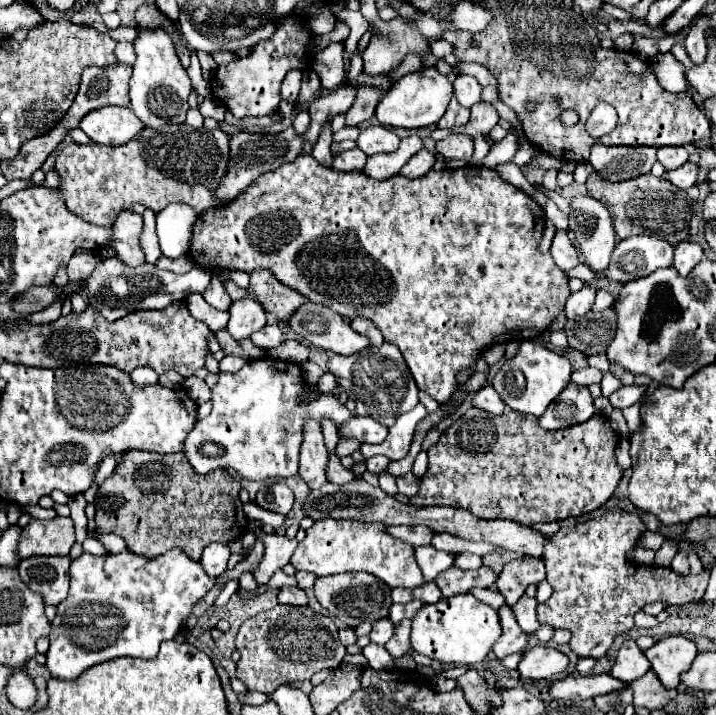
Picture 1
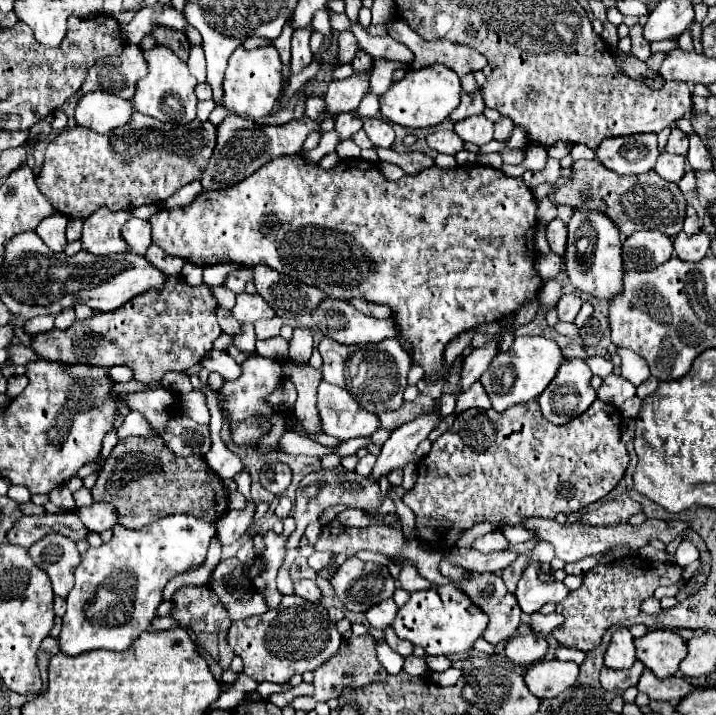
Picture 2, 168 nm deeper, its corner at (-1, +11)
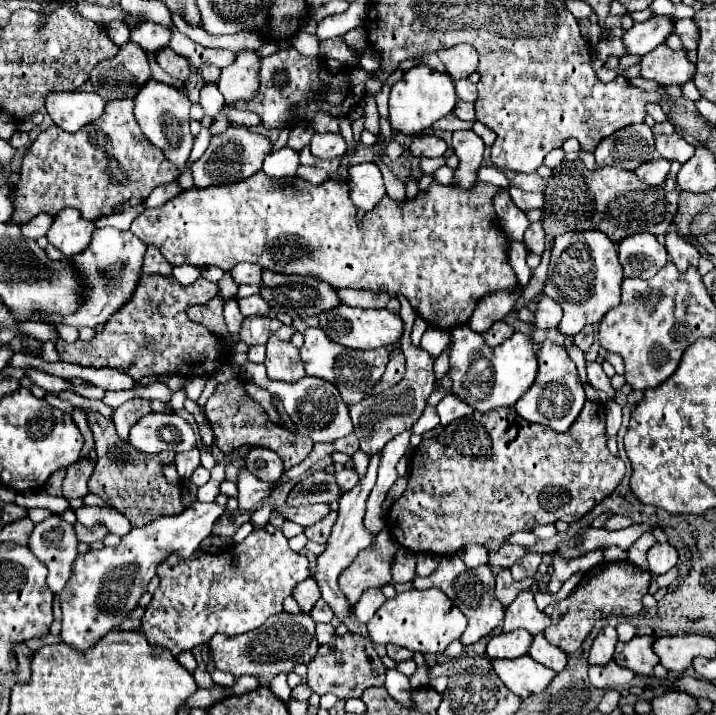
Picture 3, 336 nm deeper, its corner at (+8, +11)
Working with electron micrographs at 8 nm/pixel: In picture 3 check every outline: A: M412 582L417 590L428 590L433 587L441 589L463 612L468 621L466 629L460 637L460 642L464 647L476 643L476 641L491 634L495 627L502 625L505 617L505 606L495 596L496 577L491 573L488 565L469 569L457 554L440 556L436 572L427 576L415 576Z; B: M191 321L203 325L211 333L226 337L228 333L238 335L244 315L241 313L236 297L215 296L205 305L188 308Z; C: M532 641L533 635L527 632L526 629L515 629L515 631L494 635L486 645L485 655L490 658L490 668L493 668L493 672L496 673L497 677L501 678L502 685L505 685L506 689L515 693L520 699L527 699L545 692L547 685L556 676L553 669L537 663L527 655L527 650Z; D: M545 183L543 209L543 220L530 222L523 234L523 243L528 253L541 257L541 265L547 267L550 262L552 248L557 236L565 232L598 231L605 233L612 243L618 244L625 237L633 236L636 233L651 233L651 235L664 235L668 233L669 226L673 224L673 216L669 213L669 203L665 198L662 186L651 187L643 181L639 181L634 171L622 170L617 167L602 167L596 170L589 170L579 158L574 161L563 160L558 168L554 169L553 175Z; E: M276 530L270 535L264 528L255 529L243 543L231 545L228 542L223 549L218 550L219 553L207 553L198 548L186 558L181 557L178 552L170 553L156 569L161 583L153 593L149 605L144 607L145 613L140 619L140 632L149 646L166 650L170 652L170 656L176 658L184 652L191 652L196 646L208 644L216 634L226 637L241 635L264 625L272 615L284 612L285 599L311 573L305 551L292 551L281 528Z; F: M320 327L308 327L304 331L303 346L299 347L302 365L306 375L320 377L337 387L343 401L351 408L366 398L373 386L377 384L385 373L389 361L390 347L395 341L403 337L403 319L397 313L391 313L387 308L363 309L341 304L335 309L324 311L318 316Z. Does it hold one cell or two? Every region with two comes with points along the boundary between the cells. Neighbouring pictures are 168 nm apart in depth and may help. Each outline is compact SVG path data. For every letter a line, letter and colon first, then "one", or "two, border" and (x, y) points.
A: one
B: two, border (224, 298), (221, 312), (225, 328), (228, 332)
C: two, border (526, 655), (515, 658), (493, 657), (490, 659)
D: two, border (540, 221), (545, 239), (540, 255)
E: one
F: two, border (320, 327), (332, 340), (347, 348), (362, 351), (378, 347), (389, 348)

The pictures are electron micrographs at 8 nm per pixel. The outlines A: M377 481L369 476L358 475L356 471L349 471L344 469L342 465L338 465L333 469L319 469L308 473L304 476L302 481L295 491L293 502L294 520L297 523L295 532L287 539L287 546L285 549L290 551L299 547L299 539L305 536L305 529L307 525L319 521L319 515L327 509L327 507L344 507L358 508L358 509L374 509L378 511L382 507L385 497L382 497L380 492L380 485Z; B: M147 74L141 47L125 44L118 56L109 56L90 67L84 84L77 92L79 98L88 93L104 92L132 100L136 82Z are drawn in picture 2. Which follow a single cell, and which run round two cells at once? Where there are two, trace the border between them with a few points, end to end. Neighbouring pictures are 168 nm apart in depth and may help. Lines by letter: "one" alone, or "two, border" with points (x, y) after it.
A: one
B: one

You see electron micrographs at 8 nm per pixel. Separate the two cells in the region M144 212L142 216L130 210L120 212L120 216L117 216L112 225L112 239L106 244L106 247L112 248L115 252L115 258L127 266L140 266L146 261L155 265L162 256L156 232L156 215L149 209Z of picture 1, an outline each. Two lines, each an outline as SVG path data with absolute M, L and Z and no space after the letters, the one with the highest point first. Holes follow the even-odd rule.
M149 209L144 212L142 214L143 229L139 236L139 245L143 253L145 253L145 260L155 265L158 258L162 256L156 232L156 215Z
M130 210L120 212L112 225L112 239L106 247L112 248L115 258L127 266L136 267L146 262L145 253L139 245L139 236L143 229L142 216Z

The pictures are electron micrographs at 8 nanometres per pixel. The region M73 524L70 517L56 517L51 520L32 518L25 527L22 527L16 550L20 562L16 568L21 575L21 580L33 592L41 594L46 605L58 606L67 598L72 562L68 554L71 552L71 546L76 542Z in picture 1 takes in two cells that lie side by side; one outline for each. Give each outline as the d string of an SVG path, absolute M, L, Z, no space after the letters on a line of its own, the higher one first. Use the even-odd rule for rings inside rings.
M70 517L51 520L32 518L22 527L16 550L18 558L67 556L76 542L73 524Z
M69 555L31 556L20 559L16 568L21 580L41 594L46 605L58 606L68 595L71 562Z

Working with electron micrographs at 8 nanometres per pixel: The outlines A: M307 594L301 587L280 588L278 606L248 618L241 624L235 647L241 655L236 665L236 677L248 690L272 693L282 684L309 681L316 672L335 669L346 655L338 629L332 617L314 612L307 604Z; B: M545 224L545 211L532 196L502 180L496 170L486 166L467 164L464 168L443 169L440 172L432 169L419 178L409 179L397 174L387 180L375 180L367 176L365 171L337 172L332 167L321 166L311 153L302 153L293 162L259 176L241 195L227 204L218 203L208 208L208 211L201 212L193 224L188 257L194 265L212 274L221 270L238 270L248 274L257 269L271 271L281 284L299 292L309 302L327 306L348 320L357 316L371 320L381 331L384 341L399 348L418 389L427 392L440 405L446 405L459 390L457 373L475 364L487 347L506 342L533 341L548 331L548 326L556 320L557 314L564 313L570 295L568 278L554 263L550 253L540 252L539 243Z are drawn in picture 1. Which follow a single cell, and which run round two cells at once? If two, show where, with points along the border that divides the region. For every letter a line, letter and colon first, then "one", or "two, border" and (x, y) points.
A: two, border (279, 604), (293, 605), (306, 605)
B: one

